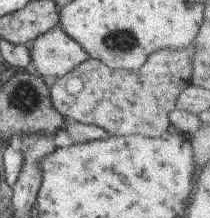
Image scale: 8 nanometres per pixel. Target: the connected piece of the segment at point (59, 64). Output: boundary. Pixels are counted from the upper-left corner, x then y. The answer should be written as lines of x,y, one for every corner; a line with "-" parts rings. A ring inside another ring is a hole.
60,25
32,41
29,50
34,67
46,77
61,78
89,58
84,48

